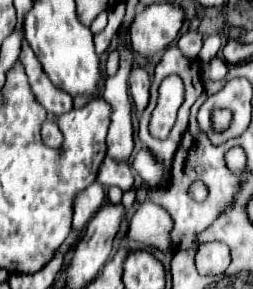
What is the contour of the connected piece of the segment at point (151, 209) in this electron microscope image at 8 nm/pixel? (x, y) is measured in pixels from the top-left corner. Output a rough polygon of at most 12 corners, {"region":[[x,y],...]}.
{"region":[[152,201],[130,219],[128,239],[168,253],[174,221]]}

